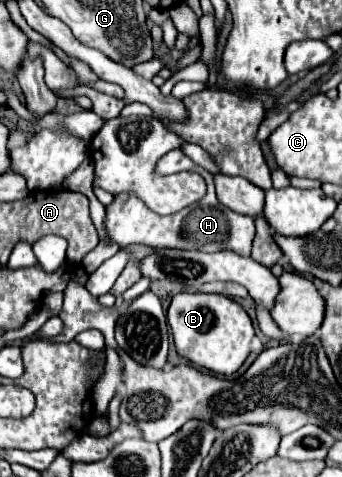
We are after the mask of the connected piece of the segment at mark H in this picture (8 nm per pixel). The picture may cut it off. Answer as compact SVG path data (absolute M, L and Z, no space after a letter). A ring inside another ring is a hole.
M174 149L166 153L158 165L156 171L160 175L177 174L182 171L198 171L206 183L208 183L208 193L198 201L198 205L186 207L174 215L160 217L154 211L150 211L138 197L130 193L120 193L114 197L114 203L106 207L106 231L108 237L118 243L120 247L126 247L130 243L146 243L154 249L202 249L202 251L222 251L230 249L238 255L248 257L252 249L252 239L254 239L254 219L246 215L238 215L230 209L226 209L218 199L214 191L214 175L196 165L182 149Z

